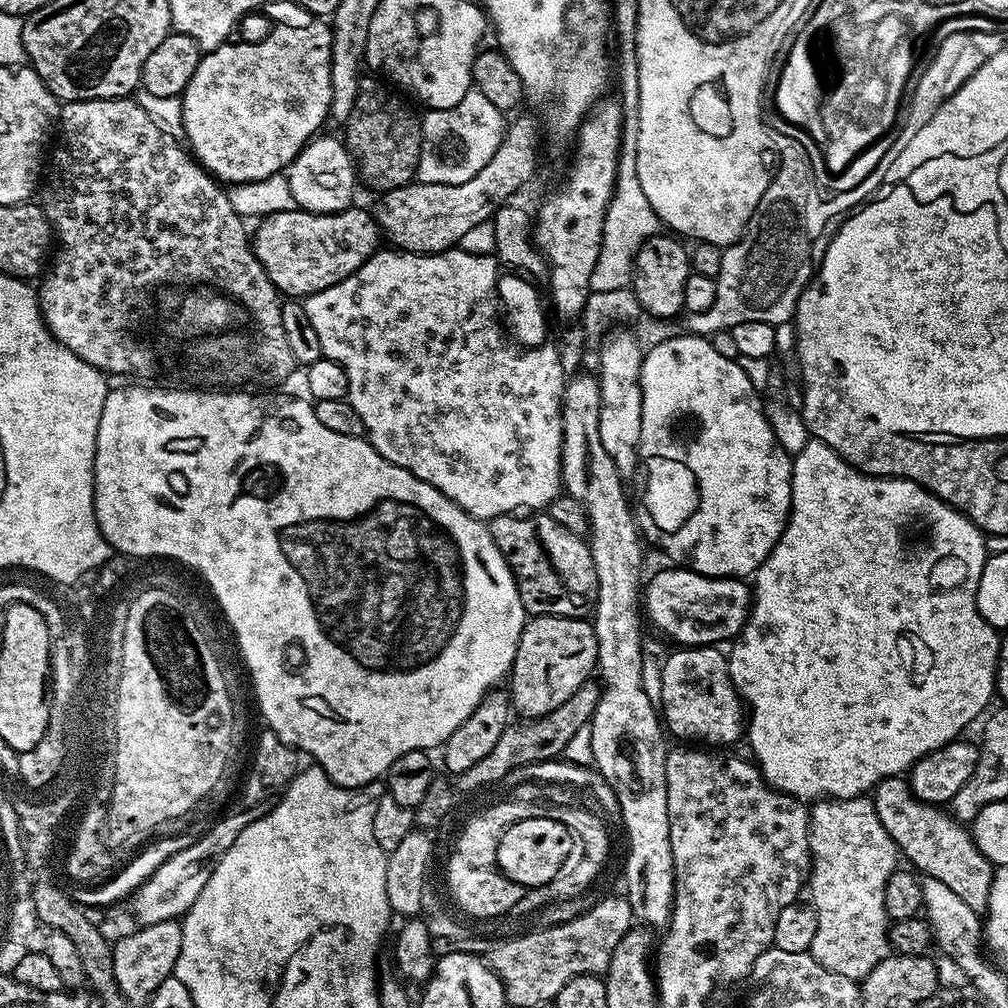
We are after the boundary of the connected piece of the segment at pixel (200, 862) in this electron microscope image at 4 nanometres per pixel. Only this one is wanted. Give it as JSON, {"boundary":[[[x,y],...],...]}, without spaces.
{"boundary":[[[267,799],[241,807],[241,812],[232,812],[229,816],[222,817],[217,824],[209,823],[209,828],[200,837],[197,835],[190,846],[166,858],[166,862],[162,862],[162,866],[158,866],[158,870],[154,870],[154,874],[131,895],[135,923],[138,926],[154,925],[156,922],[181,919],[197,901],[198,895],[202,894],[202,889],[210,880],[210,874],[214,866],[218,866],[222,854],[226,854],[226,850],[234,846],[238,834],[242,834],[242,830],[246,830],[250,822],[266,815],[269,807]]]}

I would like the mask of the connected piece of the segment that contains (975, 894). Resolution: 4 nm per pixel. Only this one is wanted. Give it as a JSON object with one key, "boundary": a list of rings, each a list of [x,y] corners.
{"boundary":[[[903,775],[887,776],[885,780],[878,782],[870,793],[870,799],[878,814],[878,822],[886,826],[886,834],[890,834],[890,838],[896,843],[899,855],[903,859],[905,856],[913,865],[908,864],[917,873],[938,878],[938,882],[943,882],[948,889],[954,890],[954,894],[958,894],[958,898],[962,898],[962,902],[966,902],[966,906],[970,906],[975,912],[983,913],[987,909],[994,866],[982,854],[982,850],[978,850],[978,846],[972,840],[971,831],[961,821],[943,807],[918,799]]]}

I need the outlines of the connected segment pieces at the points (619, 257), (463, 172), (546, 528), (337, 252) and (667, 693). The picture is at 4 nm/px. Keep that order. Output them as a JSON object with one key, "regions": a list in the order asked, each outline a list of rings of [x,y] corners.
{"regions":[[[[628,106],[624,108],[624,121],[620,127],[620,156],[616,185],[602,226],[598,262],[594,266],[594,274],[590,274],[590,289],[593,292],[622,290],[629,287],[632,283],[632,264],[636,260],[642,242],[657,235],[662,228],[658,214],[654,214],[650,202],[646,202],[646,194],[642,194],[642,182],[638,182],[637,142],[638,110],[634,106]]],[[[468,92],[458,106],[450,110],[437,108],[423,113],[420,129],[422,146],[416,167],[416,180],[421,184],[461,184],[470,182],[494,158],[494,150],[504,137],[505,113],[493,106],[481,92]]],[[[513,514],[495,516],[487,521],[488,533],[494,538],[498,550],[506,558],[516,579],[522,606],[529,617],[565,616],[566,618],[588,618],[593,615],[598,598],[598,574],[594,570],[594,558],[589,541],[559,525],[547,514]]],[[[359,206],[330,214],[303,210],[275,212],[263,217],[257,224],[260,225],[257,226],[256,232],[254,228],[254,235],[250,240],[252,250],[256,253],[262,270],[266,270],[270,282],[284,298],[313,296],[316,292],[342,282],[370,259],[372,253],[381,247],[380,240],[382,241],[382,233],[376,225],[375,215],[371,211],[363,212]]],[[[720,650],[676,651],[660,672],[658,704],[667,731],[671,735],[673,732],[680,742],[701,740],[704,746],[732,744],[739,736],[741,739],[746,728],[742,719],[742,701],[732,685],[725,653],[716,652]]]]}

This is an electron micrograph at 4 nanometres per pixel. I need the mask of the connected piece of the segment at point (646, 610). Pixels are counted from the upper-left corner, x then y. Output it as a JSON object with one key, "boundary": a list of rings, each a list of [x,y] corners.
{"boundary":[[[667,566],[658,571],[642,590],[642,610],[645,619],[666,637],[680,643],[684,648],[704,648],[716,646],[724,640],[739,637],[741,629],[751,611],[751,587],[739,577],[709,577],[700,575],[689,568]]]}

